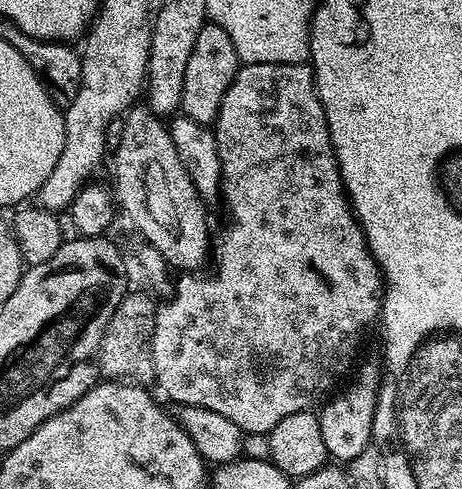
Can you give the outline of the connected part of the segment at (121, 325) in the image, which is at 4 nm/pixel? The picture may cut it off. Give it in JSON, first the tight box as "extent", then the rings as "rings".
{"extent":[96,290,157,384],"rings":[[[129,290],[109,322],[101,341],[96,360],[99,374],[108,381],[151,384],[155,378],[155,361],[152,357],[152,337],[155,335],[157,302],[144,291]]]}

